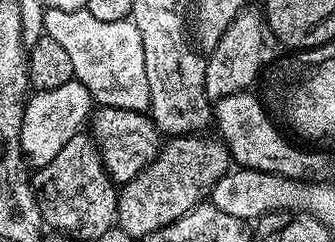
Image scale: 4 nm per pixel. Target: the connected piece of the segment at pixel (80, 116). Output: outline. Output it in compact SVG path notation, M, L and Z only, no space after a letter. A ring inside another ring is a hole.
M74 78L54 90L32 93L24 105L20 134L28 165L33 168L48 165L69 138L78 135L79 126L88 121L94 104L88 88Z

